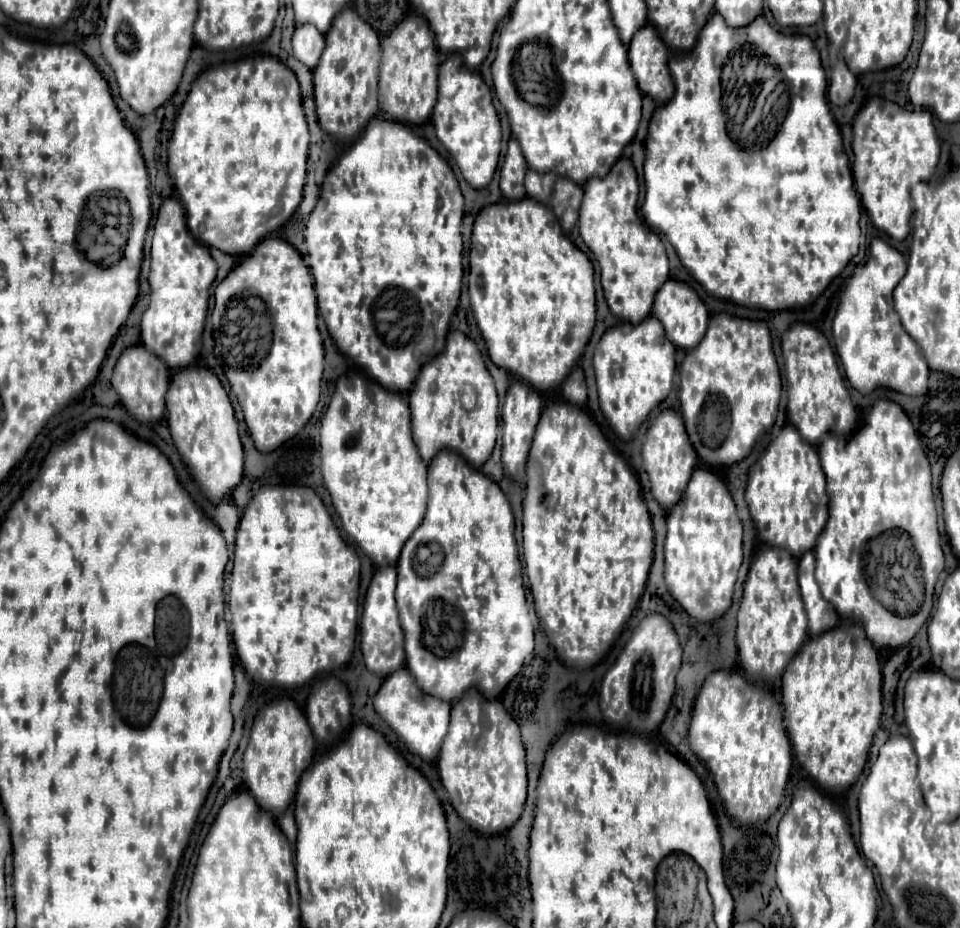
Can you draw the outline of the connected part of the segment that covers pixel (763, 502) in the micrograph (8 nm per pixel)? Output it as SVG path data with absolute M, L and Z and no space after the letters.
M791 423L781 427L777 437L751 465L745 499L759 541L785 547L795 557L801 557L807 549L815 547L815 537L827 521L825 473L819 463L817 447L807 443Z

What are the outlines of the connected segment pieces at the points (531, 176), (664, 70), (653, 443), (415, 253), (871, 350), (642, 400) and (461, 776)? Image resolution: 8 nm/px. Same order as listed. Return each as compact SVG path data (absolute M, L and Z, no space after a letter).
M527 169L525 189L527 189L527 195L531 195L533 199L553 209L563 231L569 233L573 229L577 221L581 197L583 197L581 185L577 185L569 177L563 177L555 171L539 173L539 171Z
M643 25L637 29L629 43L629 63L639 89L653 97L657 105L669 101L671 93L675 93L667 61L669 47L661 41L659 31L653 25Z
M663 409L649 425L647 429L647 439L643 443L643 461L645 461L645 471L651 479L651 491L653 497L669 511L675 501L683 495L683 489L687 487L687 481L699 461L689 437L687 429L683 425L683 419L677 411L673 409Z
M371 119L365 125L365 129L359 133L359 137L339 157L339 161L329 169L329 173L321 185L321 197L305 225L305 243L307 243L311 275L315 279L319 311L321 311L321 317L325 319L329 333L331 333L333 341L337 343L339 351L349 355L357 365L361 365L375 381L379 381L387 389L409 391L423 361L429 361L433 355L437 355L445 347L449 319L457 309L462 286L461 219L463 219L463 195L461 195L459 183L457 183L449 163L429 145L429 141L425 137L417 135L409 125L399 123L399 121Z
M875 237L871 241L867 263L857 265L841 291L833 319L833 337L845 375L861 393L869 393L879 385L905 395L921 395L927 391L927 359L923 357L917 341L903 329L893 309L893 289L905 275L905 267L905 257L887 241Z
M649 315L639 325L619 323L607 329L595 347L593 357L601 409L621 439L631 439L649 411L661 403L673 385L675 345L667 339L663 325Z
M471 689L453 705L437 767L451 805L471 829L495 835L509 829L523 813L527 797L525 749L519 725L507 713L501 699L487 699L477 689Z

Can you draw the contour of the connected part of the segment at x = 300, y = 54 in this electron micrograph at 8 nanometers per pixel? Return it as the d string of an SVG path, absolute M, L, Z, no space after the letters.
M297 25L293 33L293 55L301 63L305 63L309 69L313 69L319 61L319 53L325 45L325 35L315 25Z

